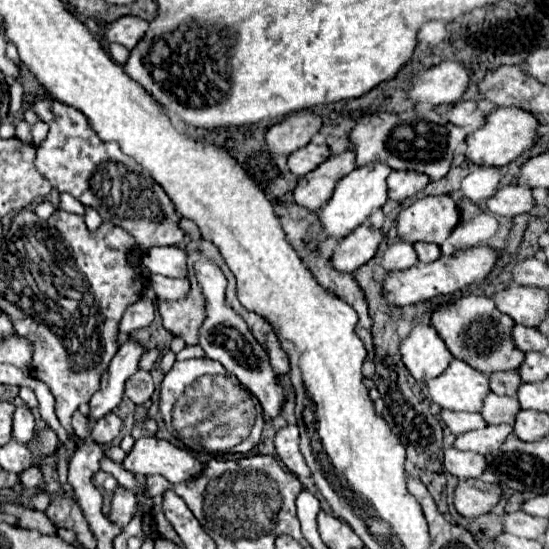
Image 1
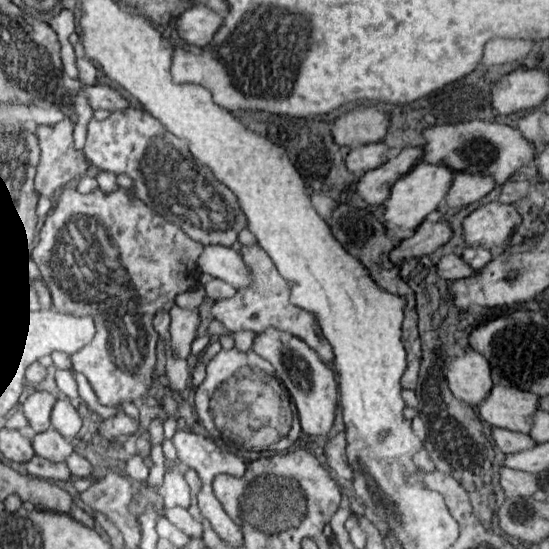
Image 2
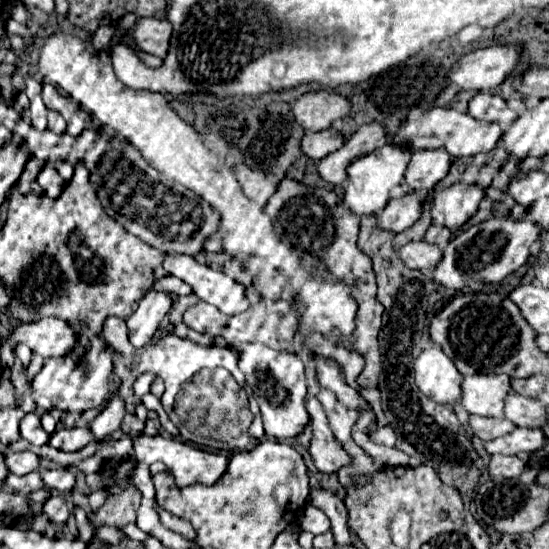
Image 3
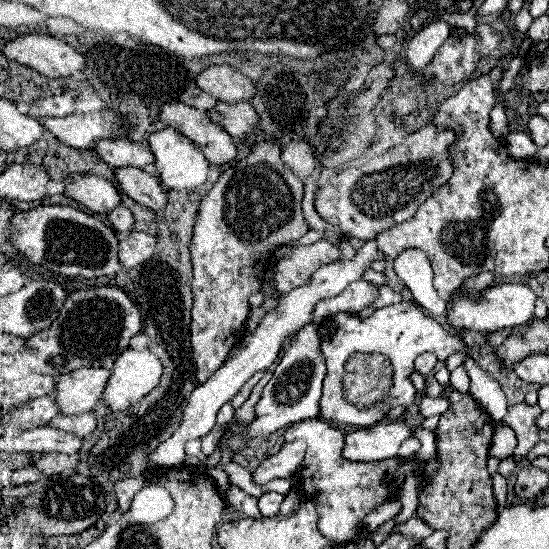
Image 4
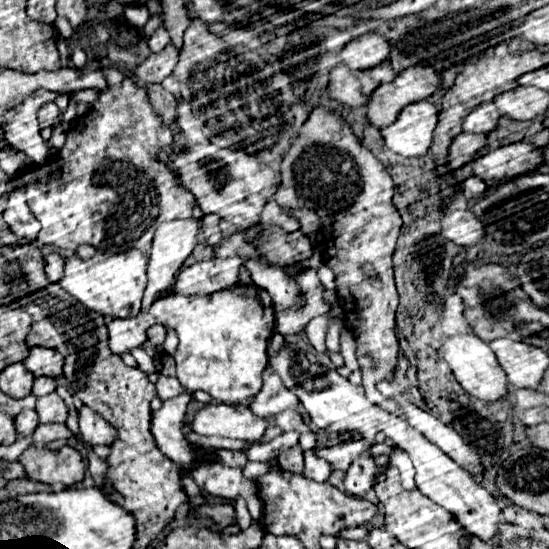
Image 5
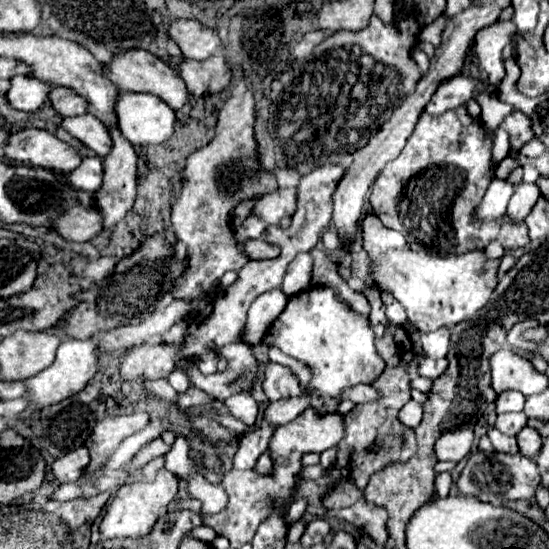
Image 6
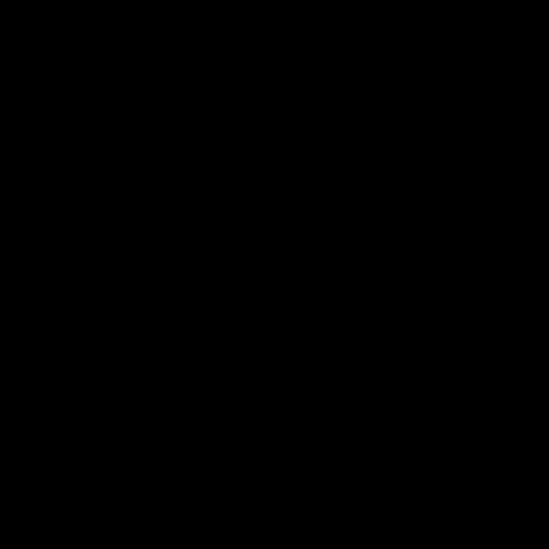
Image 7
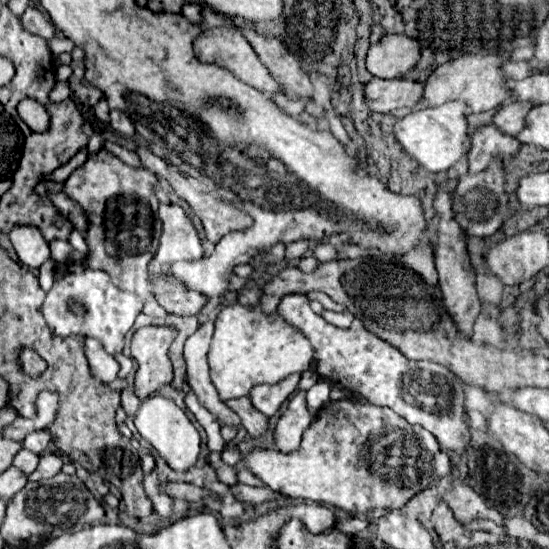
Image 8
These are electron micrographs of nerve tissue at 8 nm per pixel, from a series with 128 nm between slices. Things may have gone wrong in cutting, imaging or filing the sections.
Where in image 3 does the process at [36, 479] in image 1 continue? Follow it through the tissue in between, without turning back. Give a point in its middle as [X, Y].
[55, 479]

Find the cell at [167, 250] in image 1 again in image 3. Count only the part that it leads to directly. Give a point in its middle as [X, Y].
[213, 287]

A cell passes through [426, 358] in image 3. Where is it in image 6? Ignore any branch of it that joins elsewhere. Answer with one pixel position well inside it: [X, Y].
[76, 360]

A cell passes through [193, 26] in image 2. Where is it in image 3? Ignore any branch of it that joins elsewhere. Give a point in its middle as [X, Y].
[152, 35]

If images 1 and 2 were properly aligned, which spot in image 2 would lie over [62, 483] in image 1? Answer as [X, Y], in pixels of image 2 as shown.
[95, 473]

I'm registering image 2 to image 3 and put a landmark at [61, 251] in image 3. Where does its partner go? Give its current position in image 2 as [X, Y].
[108, 241]

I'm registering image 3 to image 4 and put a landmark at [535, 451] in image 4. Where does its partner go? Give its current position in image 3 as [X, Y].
[47, 483]

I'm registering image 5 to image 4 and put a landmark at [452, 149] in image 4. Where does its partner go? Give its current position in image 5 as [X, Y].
[128, 132]

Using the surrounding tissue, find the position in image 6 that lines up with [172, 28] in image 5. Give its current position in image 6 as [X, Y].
[402, 37]

